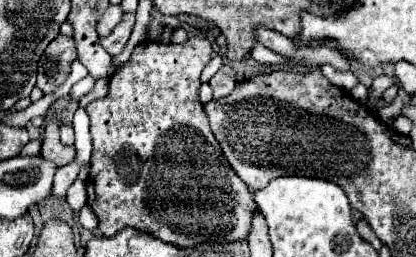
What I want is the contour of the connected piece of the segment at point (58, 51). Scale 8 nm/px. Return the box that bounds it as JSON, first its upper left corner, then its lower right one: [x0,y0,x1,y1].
[37,34,77,94]

